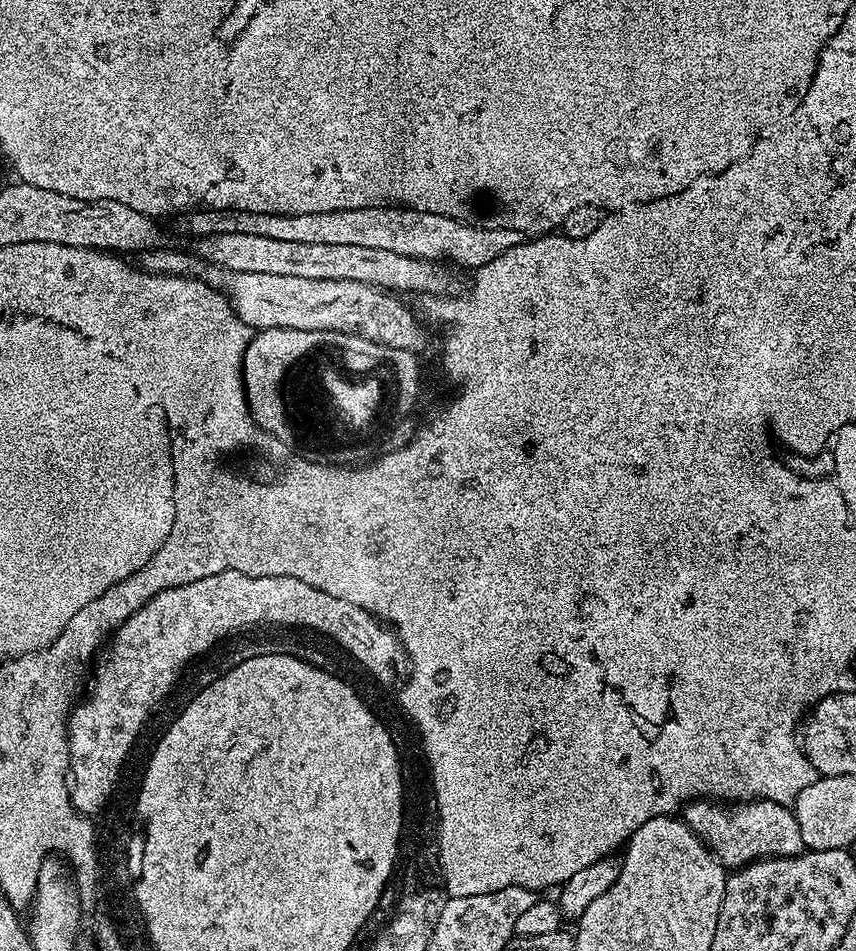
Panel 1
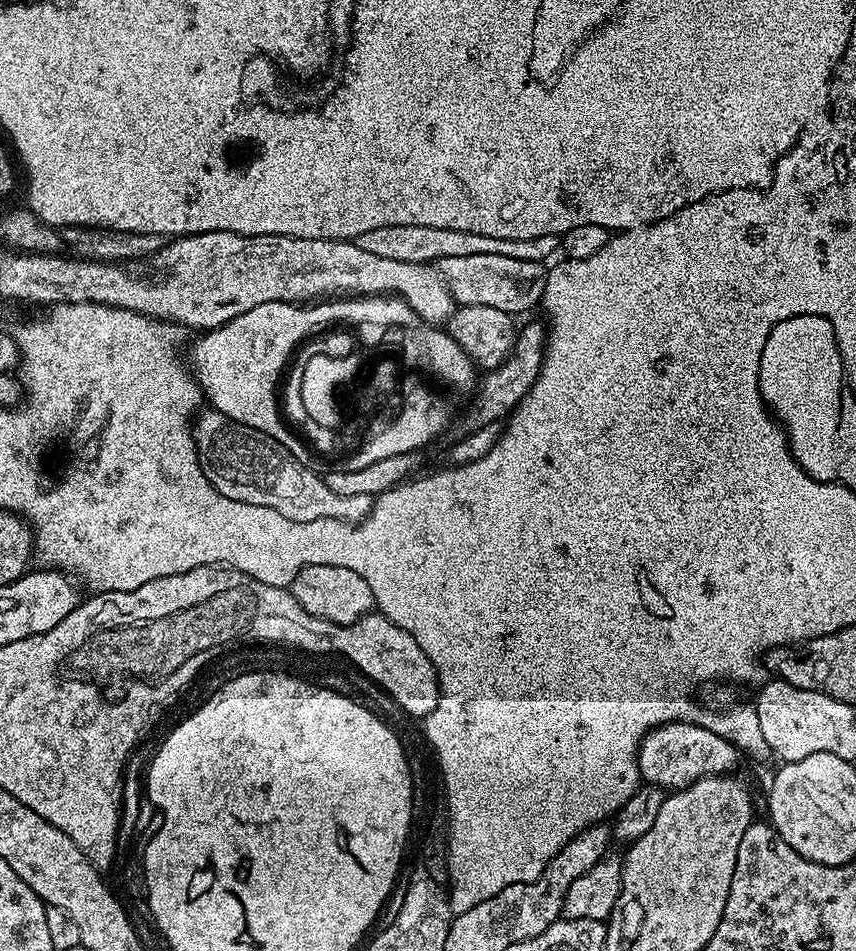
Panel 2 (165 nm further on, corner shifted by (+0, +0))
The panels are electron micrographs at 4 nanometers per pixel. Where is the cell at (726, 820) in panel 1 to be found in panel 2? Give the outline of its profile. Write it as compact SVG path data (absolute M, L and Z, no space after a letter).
M673 722L658 726L644 735L636 755L636 761L640 767L641 781L645 785L665 790L679 790L688 788L694 782L707 776L722 776L731 773L735 769L732 767L739 762L740 756L742 757L741 749L735 748L730 741L722 738L714 730L706 730L700 724Z

